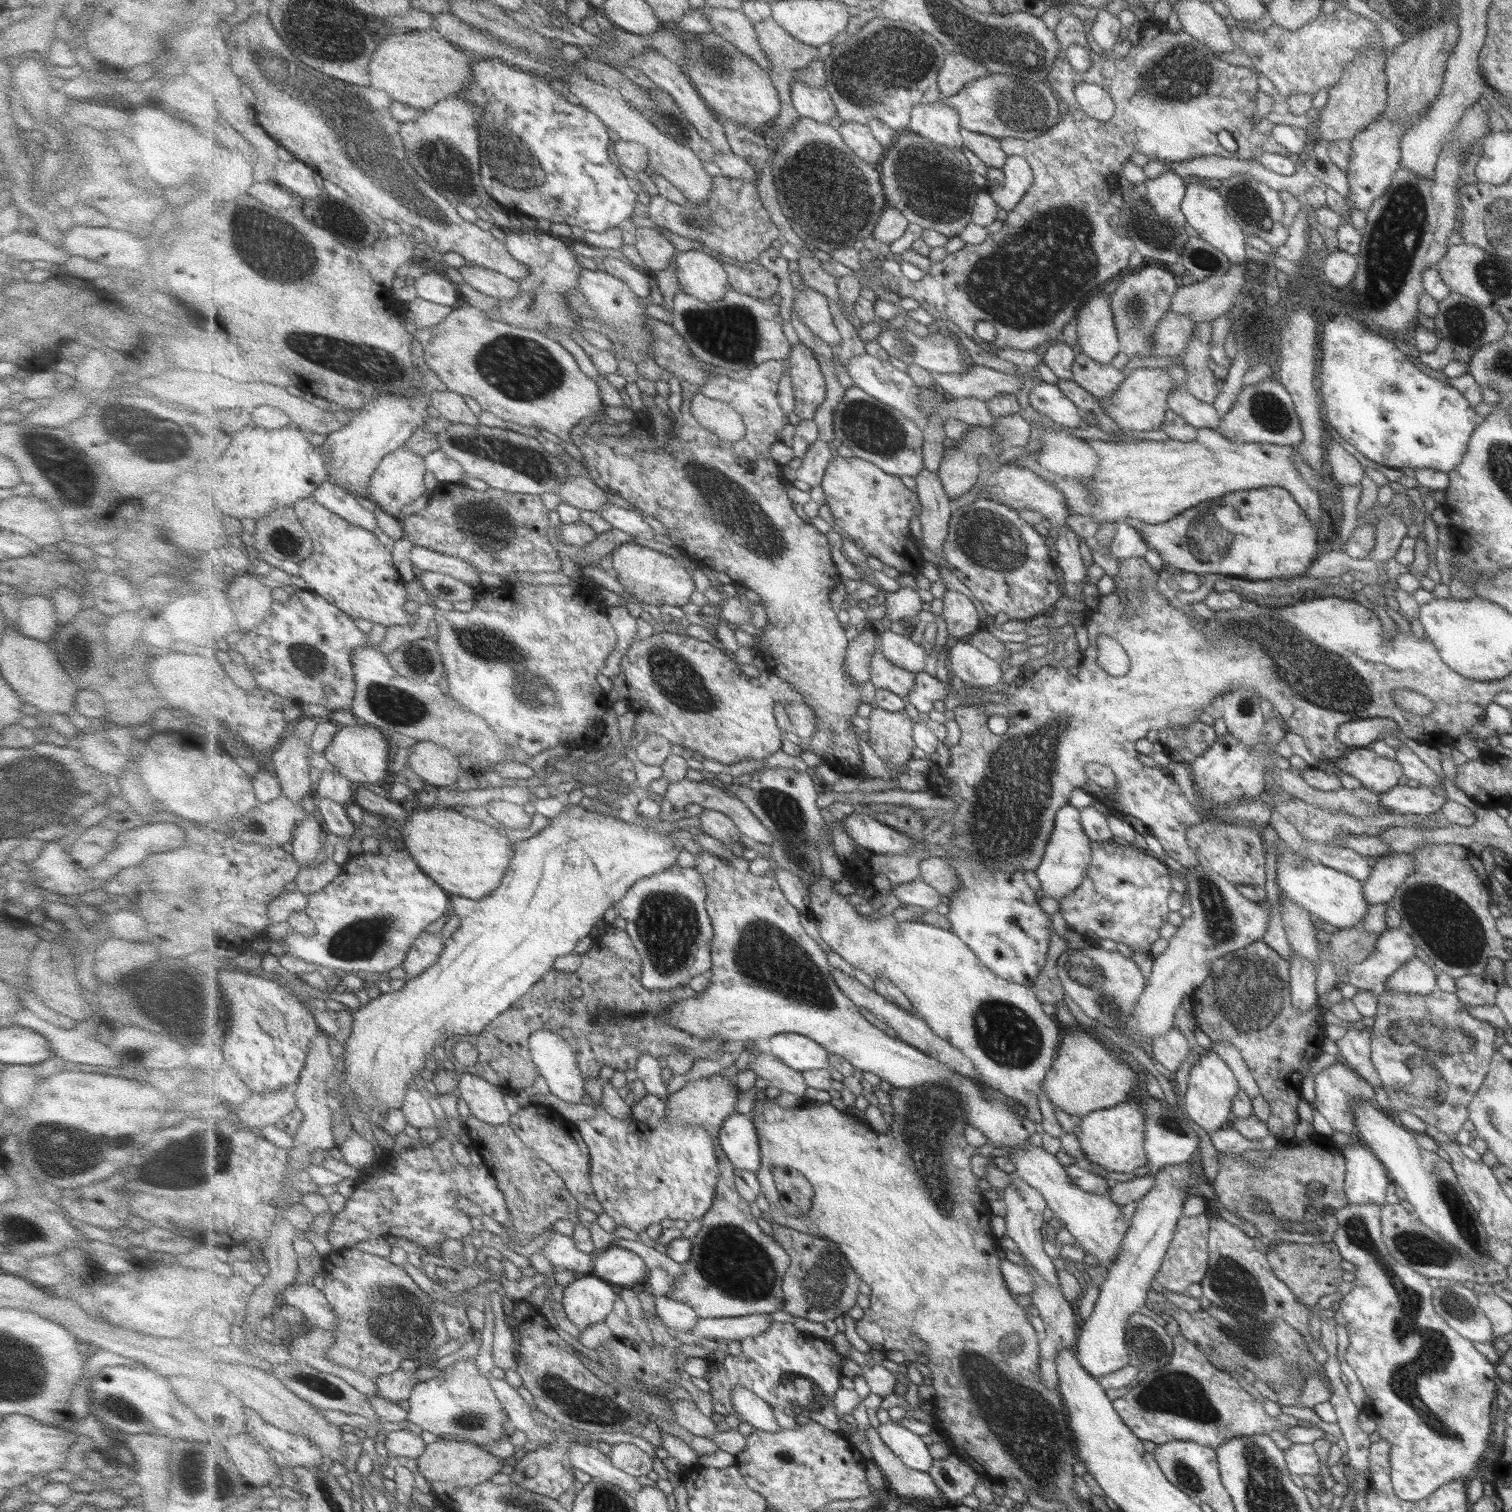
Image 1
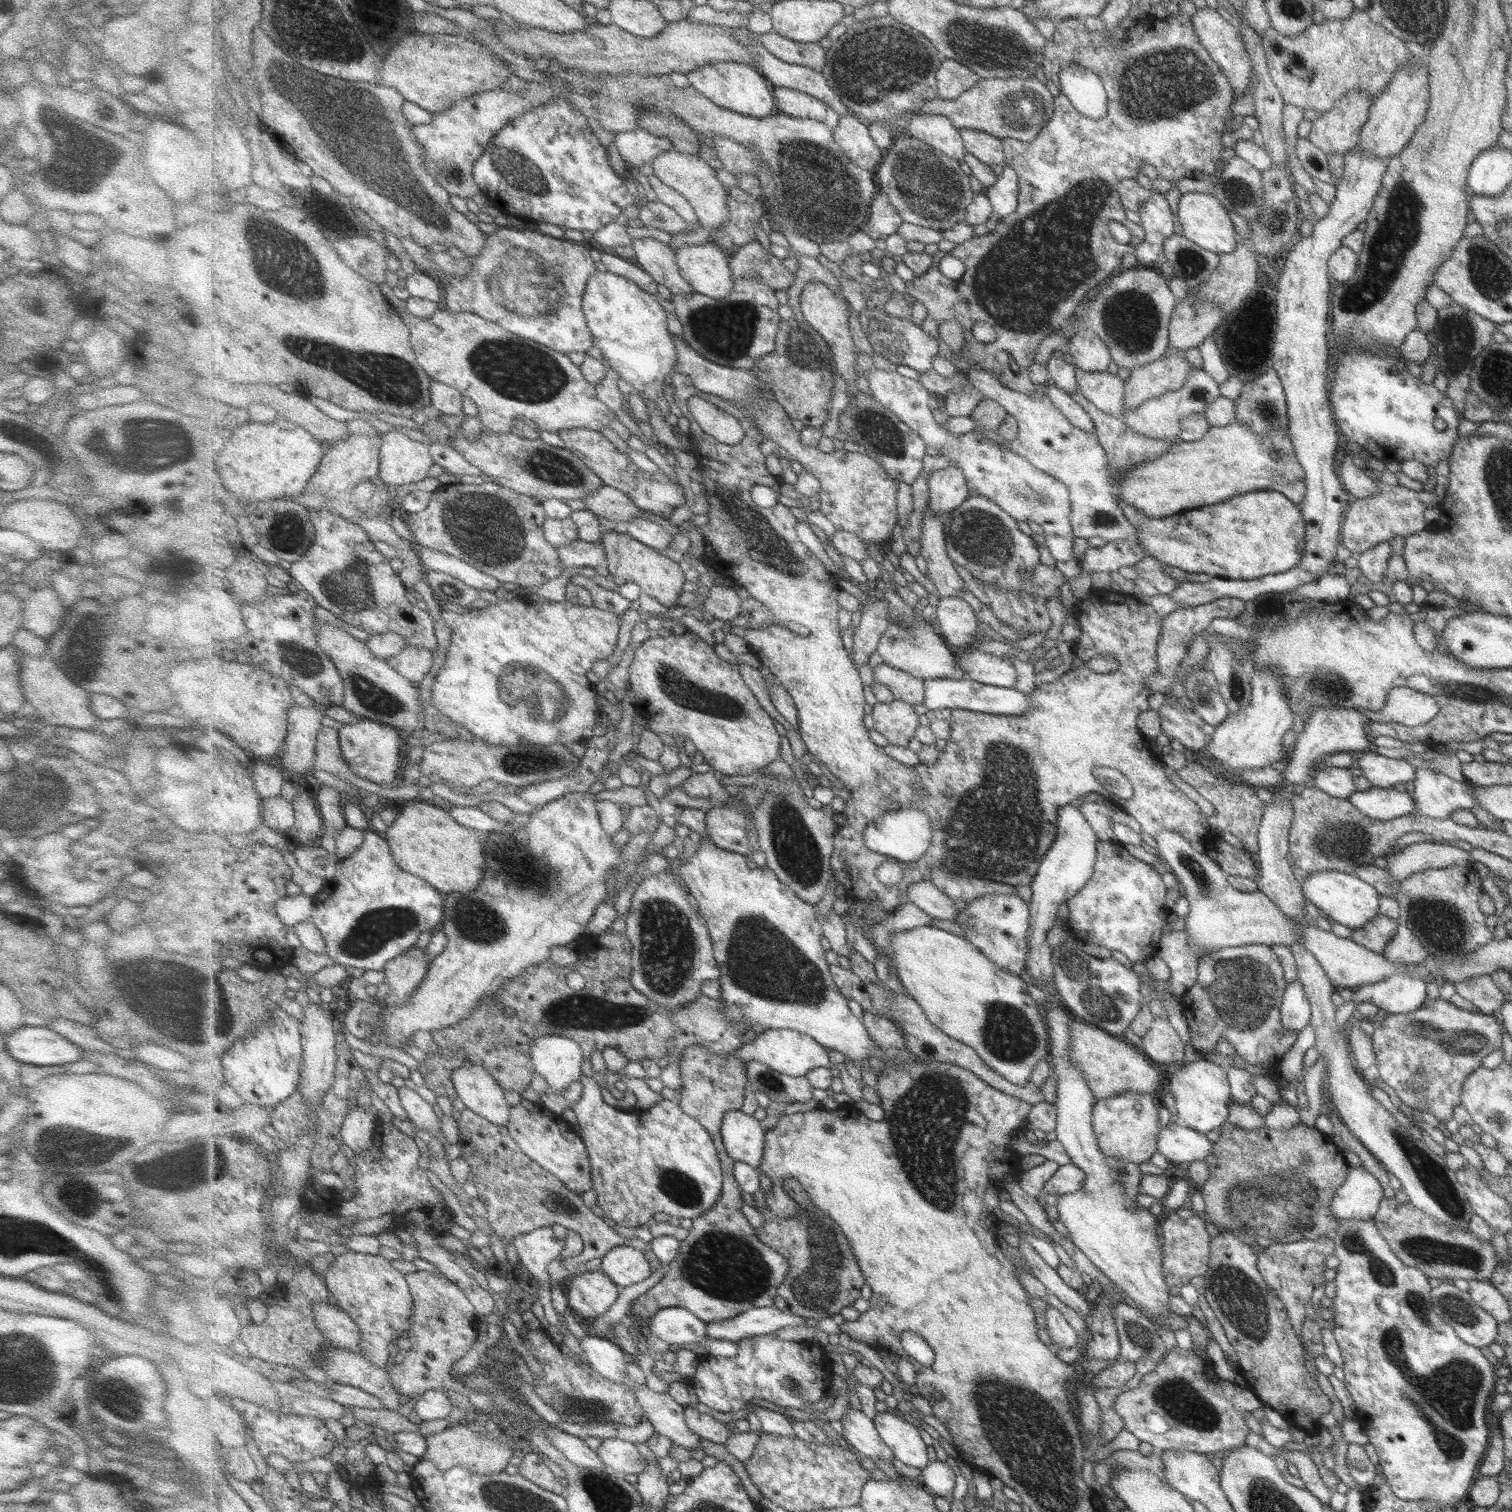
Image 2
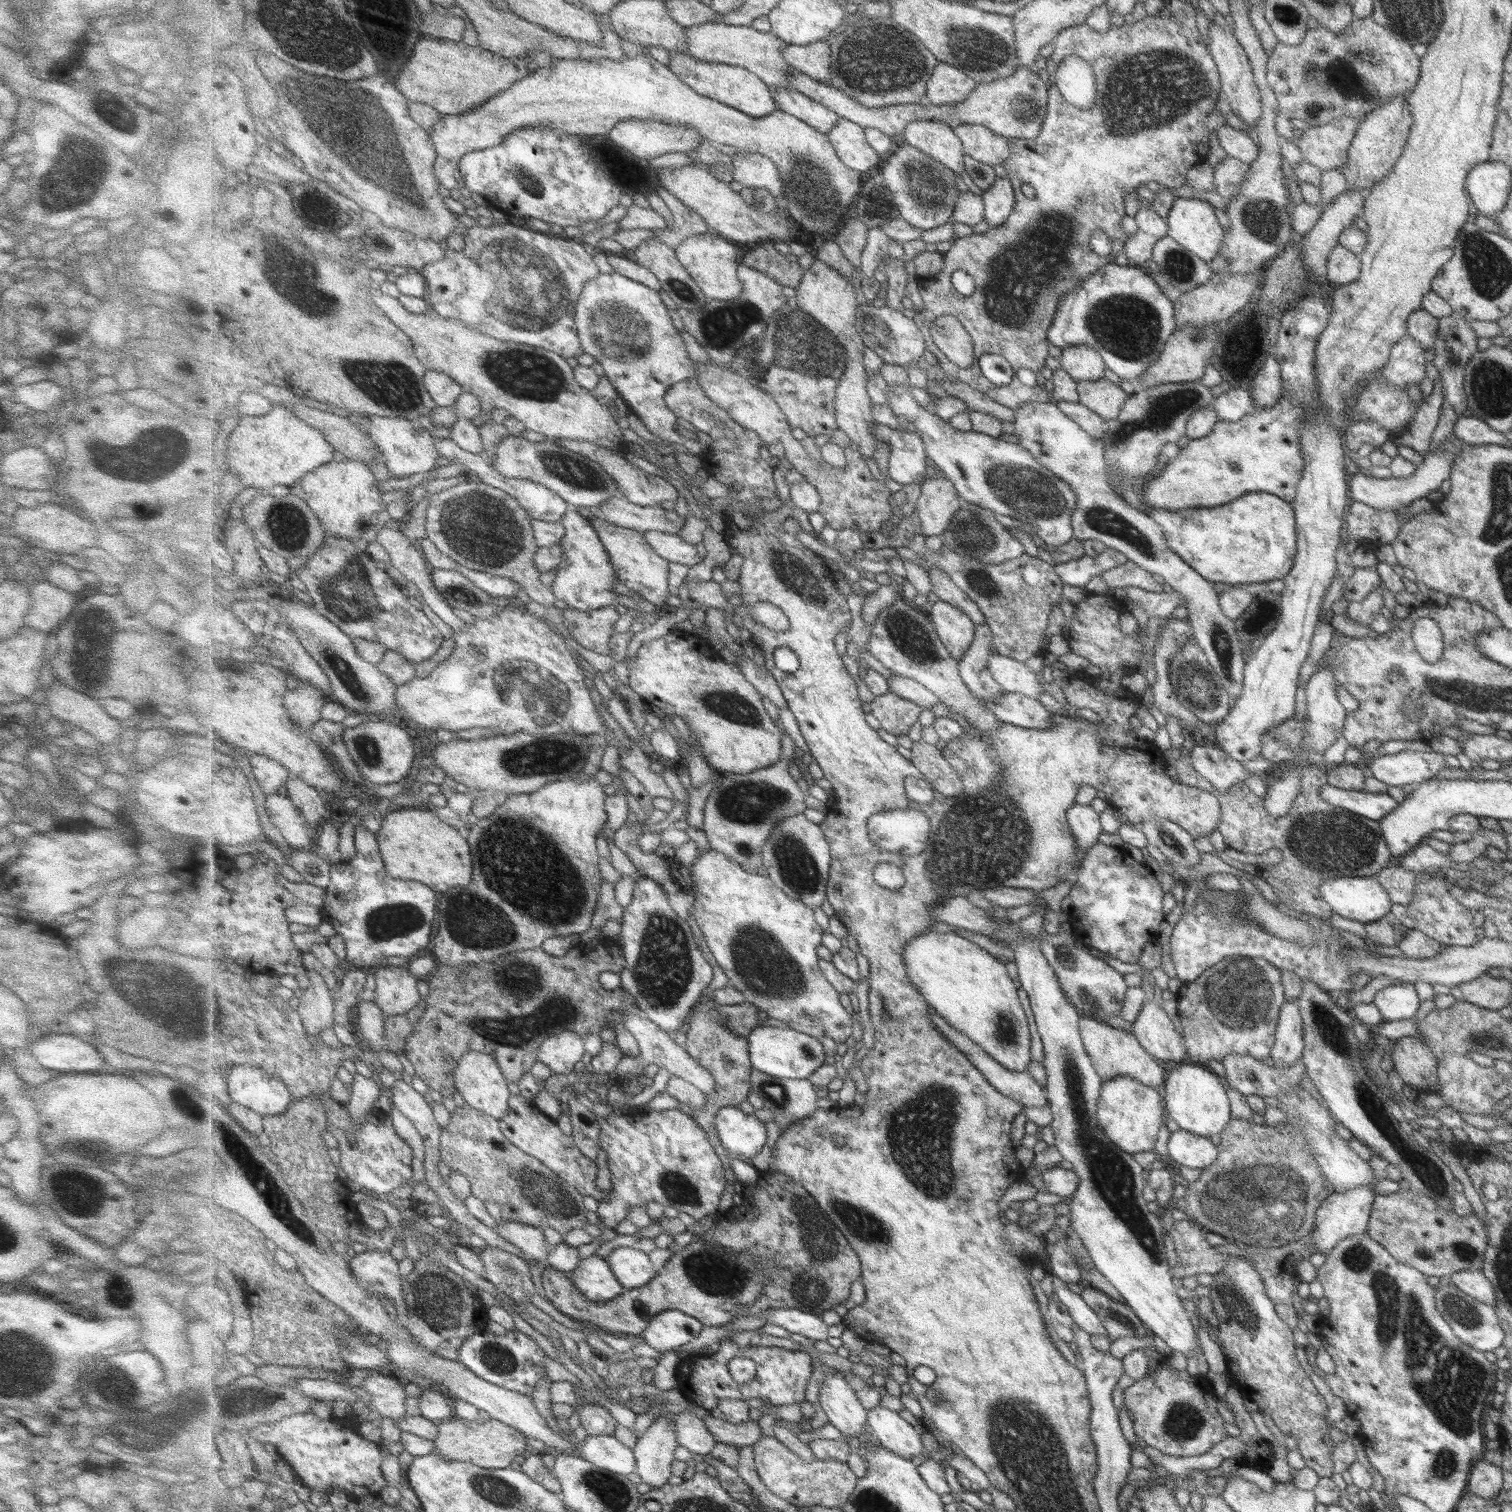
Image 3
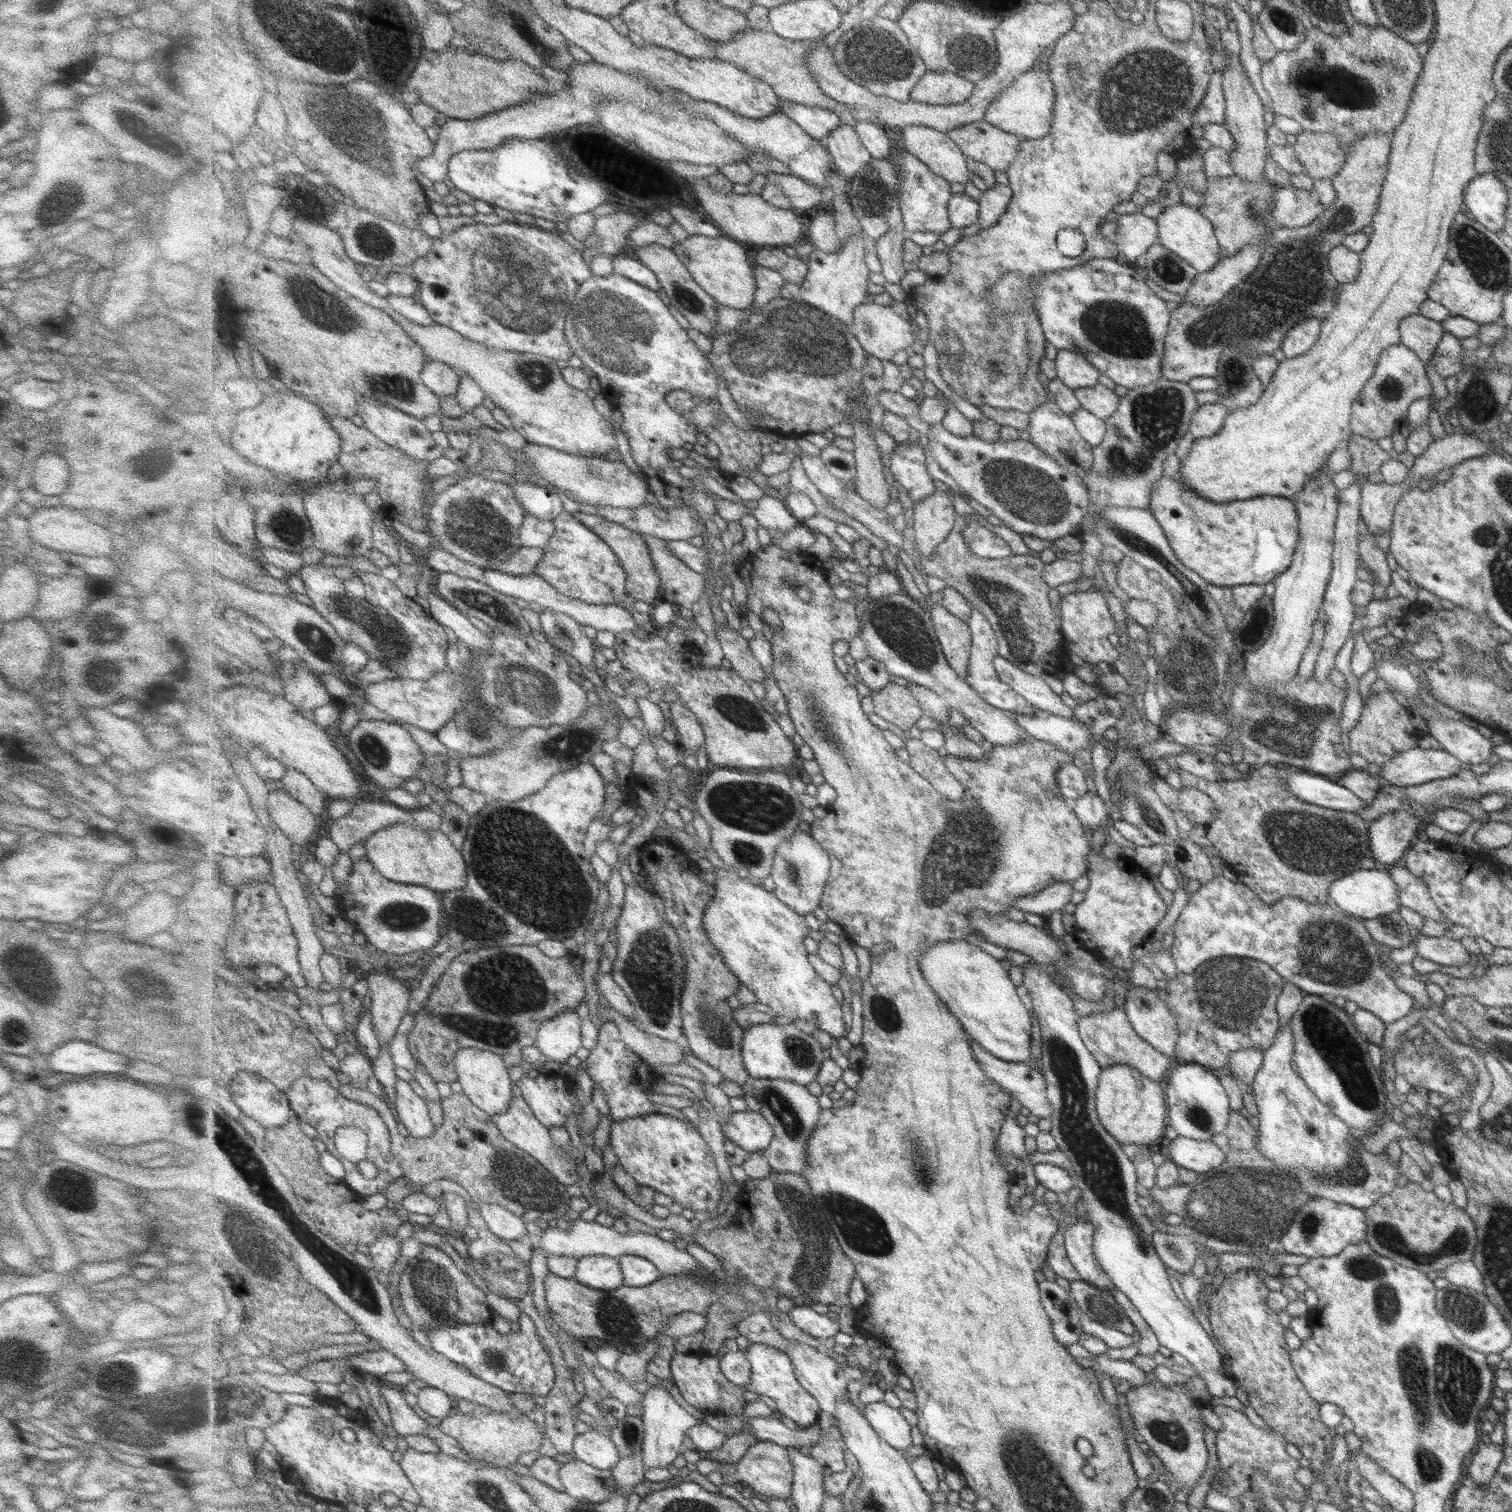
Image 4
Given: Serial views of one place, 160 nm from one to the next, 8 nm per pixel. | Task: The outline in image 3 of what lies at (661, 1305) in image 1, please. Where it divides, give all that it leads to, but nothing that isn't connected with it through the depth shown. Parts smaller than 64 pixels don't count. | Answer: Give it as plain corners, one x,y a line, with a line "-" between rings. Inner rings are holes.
670,1310
652,1318
645,1332
642,1332
642,1337
649,1346
665,1354
693,1342
703,1327
704,1324
698,1318
680,1310

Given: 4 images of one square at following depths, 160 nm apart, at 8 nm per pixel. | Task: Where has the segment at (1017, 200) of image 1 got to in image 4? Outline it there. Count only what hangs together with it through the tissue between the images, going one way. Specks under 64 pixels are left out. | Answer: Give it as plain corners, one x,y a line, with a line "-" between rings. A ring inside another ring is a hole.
997,184
994,188
983,192
979,199
978,226
980,229
987,229
997,225
999,219
1006,213
1012,199
1012,189
1001,184

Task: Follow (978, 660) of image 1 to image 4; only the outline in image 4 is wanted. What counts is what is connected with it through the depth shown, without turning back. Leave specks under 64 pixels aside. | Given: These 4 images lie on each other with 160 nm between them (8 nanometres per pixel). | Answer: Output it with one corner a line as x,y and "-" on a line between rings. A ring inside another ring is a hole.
1001,656
995,658
994,666
1003,682
1009,684
1013,690
1026,698
1033,706
1065,718
1075,716
1074,709
1066,706
1061,700
1061,696
1055,694
1043,678
1029,676
1027,672
1017,668
1007,658

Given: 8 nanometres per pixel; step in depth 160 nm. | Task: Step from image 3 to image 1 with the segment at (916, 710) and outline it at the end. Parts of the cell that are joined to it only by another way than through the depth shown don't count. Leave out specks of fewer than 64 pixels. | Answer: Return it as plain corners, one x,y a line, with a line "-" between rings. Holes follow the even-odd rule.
875,708
868,717
869,738
866,741
883,762
901,767
913,759
916,722
903,712

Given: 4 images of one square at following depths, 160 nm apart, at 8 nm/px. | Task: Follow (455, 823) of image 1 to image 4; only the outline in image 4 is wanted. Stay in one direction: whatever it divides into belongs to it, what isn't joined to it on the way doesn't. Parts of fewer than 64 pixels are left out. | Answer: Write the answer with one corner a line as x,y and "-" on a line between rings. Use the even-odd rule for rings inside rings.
407,823
390,824
366,838
366,855
385,878
403,884
426,886
439,892
463,889
468,882
463,850
441,829
424,829

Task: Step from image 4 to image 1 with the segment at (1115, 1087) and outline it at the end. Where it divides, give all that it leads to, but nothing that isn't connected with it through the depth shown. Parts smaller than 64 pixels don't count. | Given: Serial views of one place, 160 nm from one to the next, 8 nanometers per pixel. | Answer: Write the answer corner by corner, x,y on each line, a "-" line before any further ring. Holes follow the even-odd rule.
1124,1103
1109,1109
1097,1110
1078,1120
1075,1135
1086,1159
1107,1172
1129,1173
1146,1165
1147,1158
1143,1142
1146,1130
1146,1112
1140,1104

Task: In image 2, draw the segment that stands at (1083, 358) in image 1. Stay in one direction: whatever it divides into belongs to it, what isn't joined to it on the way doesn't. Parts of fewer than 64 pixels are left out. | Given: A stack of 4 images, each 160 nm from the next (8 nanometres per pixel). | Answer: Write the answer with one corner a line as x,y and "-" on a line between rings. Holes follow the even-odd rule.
1076,372
1078,391
1099,410
1119,417
1123,413
1123,381
1111,373

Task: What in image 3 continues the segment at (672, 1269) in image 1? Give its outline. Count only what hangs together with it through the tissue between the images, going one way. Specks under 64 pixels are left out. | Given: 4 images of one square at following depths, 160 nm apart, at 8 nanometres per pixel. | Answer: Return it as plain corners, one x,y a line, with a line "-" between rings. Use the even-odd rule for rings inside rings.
467,1104
455,1108
453,1114
450,1114
450,1123
443,1128
443,1133
441,1133
441,1162
447,1164
450,1172
464,1174
469,1179
472,1184
472,1195
484,1204
488,1215
498,1223
511,1221
539,1229
550,1227
563,1236
571,1230
583,1230
585,1224
589,1224
589,1220
585,1218
588,1210
583,1204
583,1194
537,1158
514,1146
503,1134
500,1121
497,1118
475,1110

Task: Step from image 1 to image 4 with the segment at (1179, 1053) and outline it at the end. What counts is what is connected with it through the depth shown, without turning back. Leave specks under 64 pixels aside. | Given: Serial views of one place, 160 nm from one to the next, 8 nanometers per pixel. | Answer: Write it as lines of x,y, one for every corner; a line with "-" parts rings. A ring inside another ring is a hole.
1131,987
1125,993
1123,1001
1123,1010
1130,1026
1141,1036
1147,1043
1150,1043
1155,1050
1161,1051
1167,1058
1173,1058
1176,1038
1178,1035
1174,1015
1170,1013
1166,1003
1161,1001
1156,991
1147,990
1141,987

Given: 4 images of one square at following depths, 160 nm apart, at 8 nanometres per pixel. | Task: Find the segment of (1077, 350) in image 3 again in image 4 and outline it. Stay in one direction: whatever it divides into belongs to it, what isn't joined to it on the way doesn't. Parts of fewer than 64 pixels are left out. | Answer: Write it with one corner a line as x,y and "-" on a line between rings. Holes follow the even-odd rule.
1059,350
1054,364
1057,376
1073,390
1093,388
1102,375
1086,356
1070,350

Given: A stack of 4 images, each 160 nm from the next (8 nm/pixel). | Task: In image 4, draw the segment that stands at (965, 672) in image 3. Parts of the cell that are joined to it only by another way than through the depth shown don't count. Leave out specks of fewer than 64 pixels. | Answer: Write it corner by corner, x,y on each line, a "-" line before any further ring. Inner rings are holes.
973,608
973,613
971,614
971,619
969,620
969,627
972,633
972,647
971,650
971,664
970,673
967,674
967,683
978,691
979,696
992,704
995,708
1000,708
1001,710
1009,710
1012,713
1017,713
1019,715
1034,715
1034,708
1026,698
1023,698
1017,691
1013,690
1009,684
1003,682
999,677
998,671
995,669
994,661
998,658
999,642
997,636
995,636
994,628
991,627
989,621
983,612

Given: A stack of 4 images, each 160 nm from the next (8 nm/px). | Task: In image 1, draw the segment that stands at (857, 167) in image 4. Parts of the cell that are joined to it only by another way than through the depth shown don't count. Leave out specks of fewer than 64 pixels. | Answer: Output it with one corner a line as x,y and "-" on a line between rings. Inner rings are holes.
857,122
835,125
843,142
847,144
865,162
879,165
884,159
886,148
874,138
868,125

